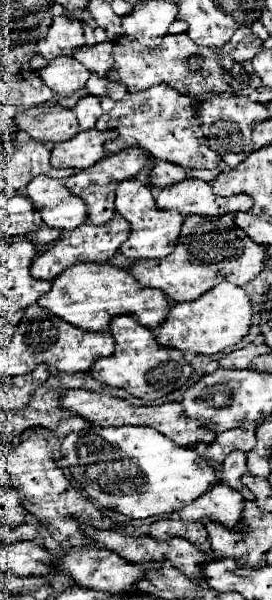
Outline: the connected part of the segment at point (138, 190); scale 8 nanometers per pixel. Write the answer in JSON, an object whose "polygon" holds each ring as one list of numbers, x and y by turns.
{"polygon":[[123,180,123,184,119,184,115,192,115,208,131,224,131,236,127,242,123,242,121,254,125,254,131,260,147,260,165,258,173,252,183,224,183,216,179,216,179,212,159,212,159,208,155,208,155,200,147,184,139,180]]}

